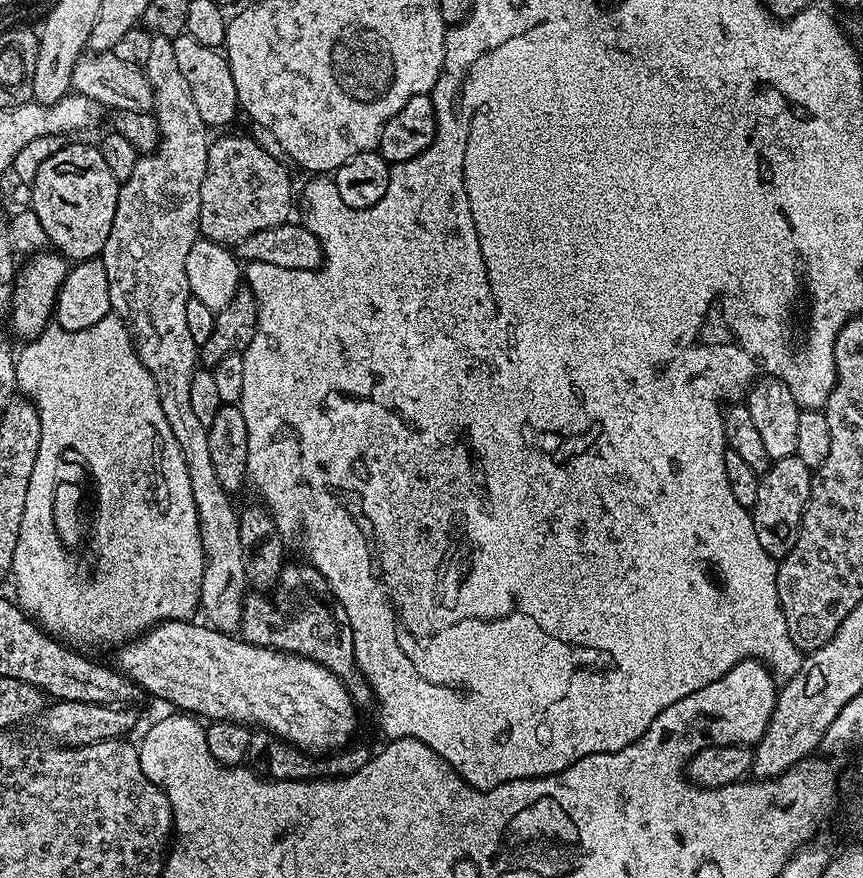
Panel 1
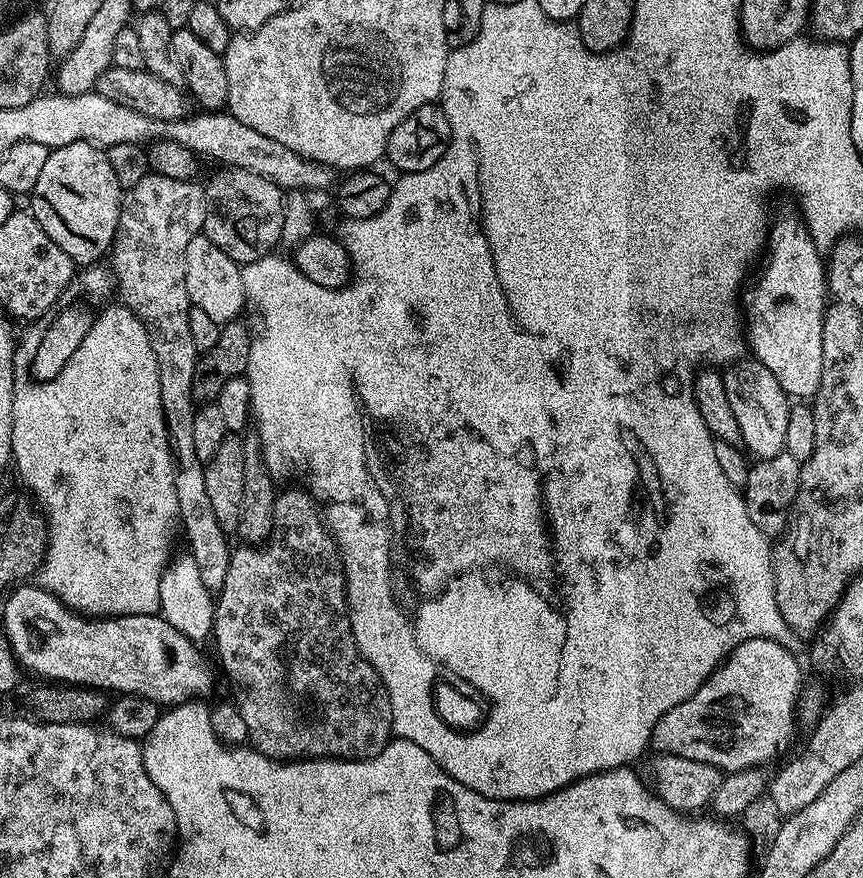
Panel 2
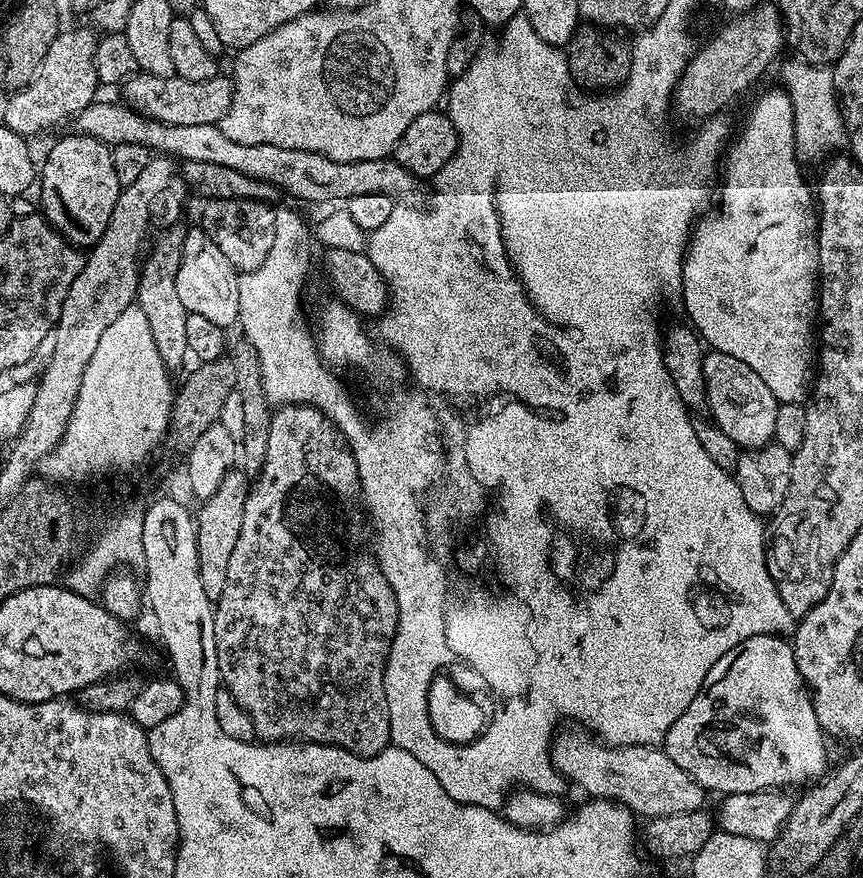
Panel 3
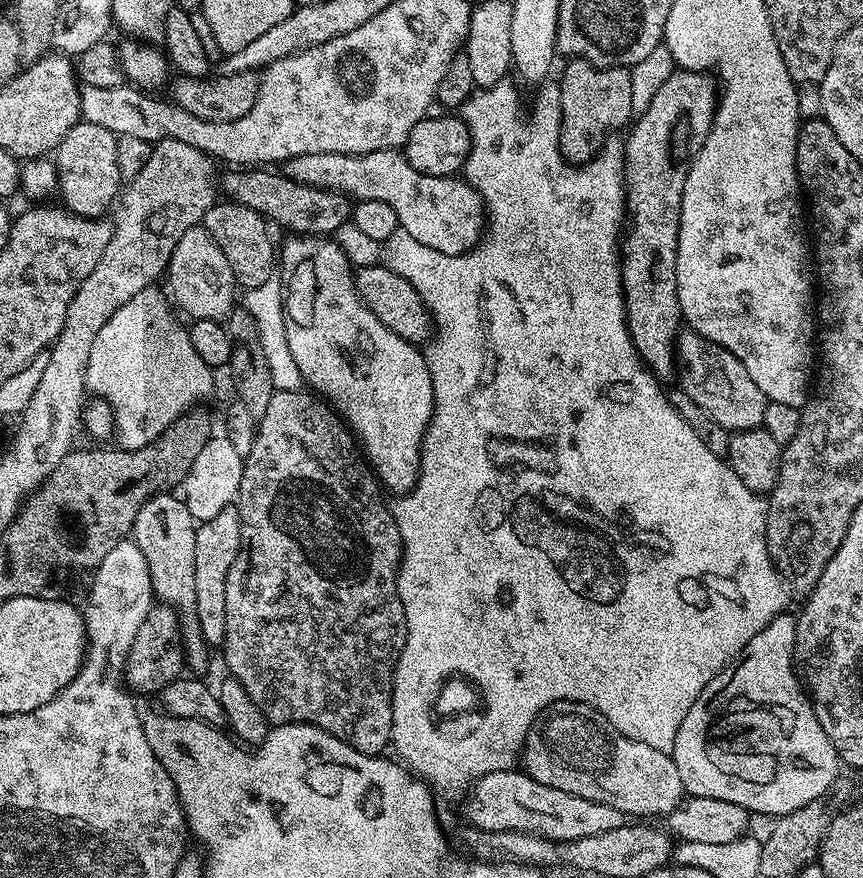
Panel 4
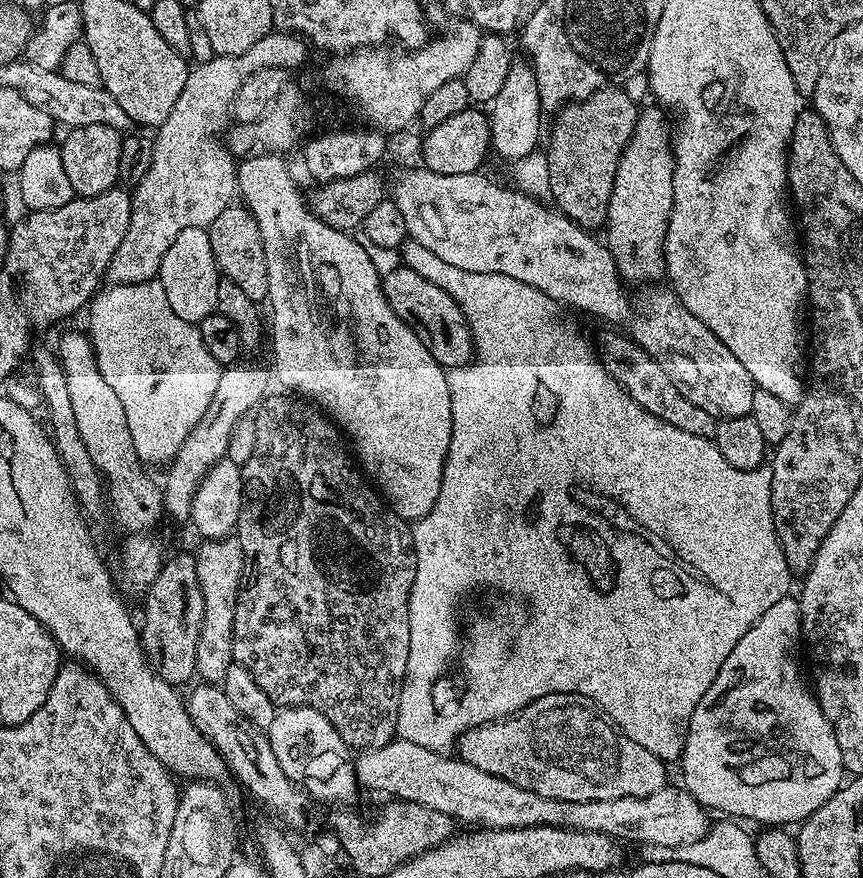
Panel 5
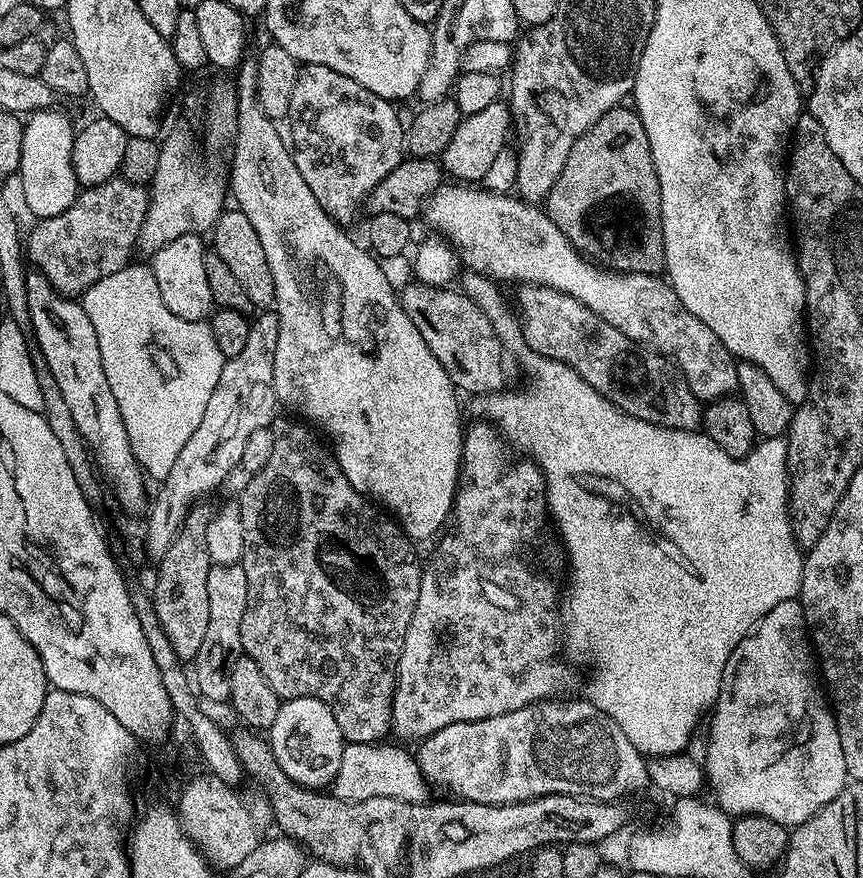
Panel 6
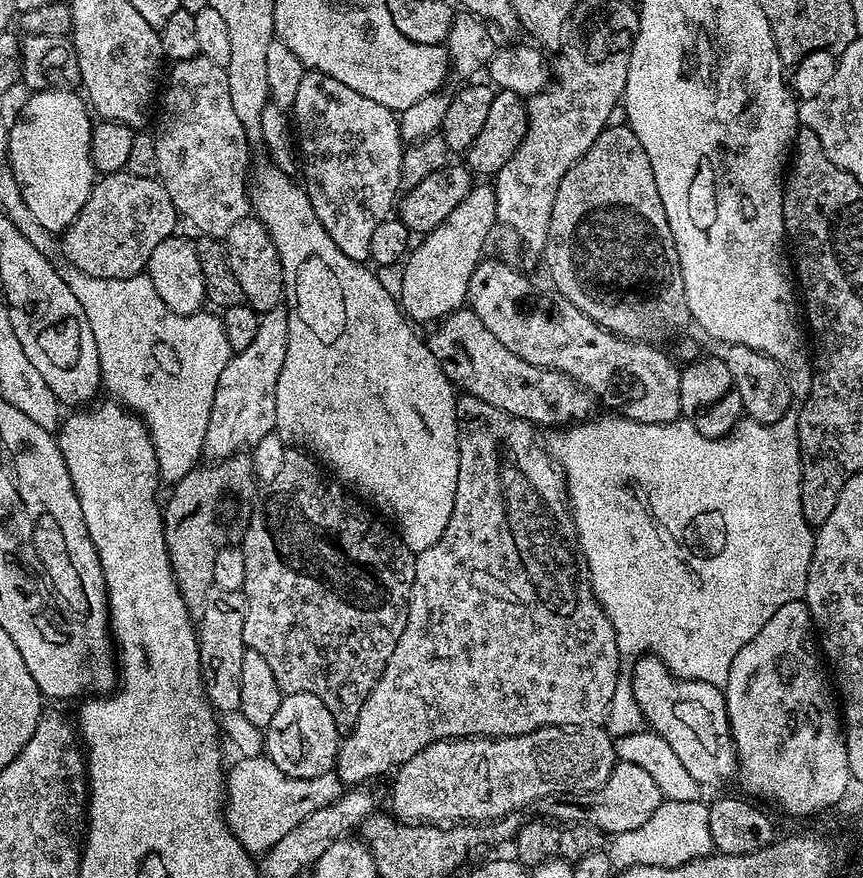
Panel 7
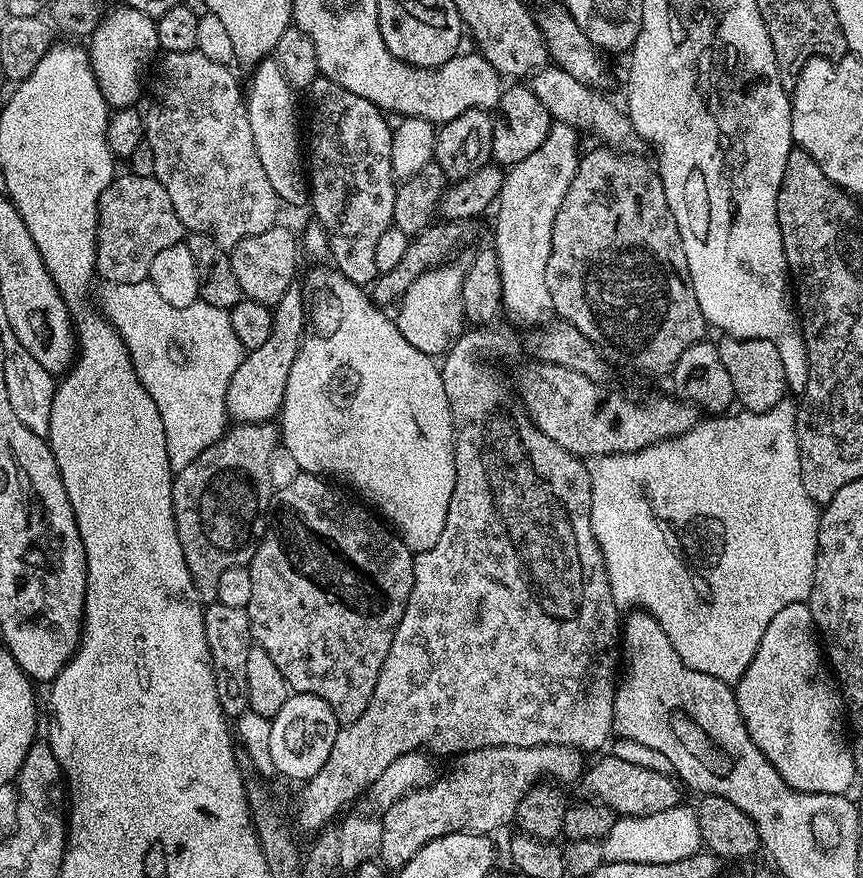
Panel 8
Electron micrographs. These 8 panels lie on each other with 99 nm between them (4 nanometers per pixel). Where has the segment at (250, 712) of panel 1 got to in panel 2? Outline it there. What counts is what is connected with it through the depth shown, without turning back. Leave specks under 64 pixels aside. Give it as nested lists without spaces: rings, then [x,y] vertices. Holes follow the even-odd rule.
[[[28,586],[17,587],[7,597],[9,600],[4,604],[2,634],[8,639],[8,647],[15,663],[23,671],[25,668],[30,675],[41,676],[44,679],[41,681],[59,682],[64,686],[98,688],[109,694],[145,696],[161,706],[175,706],[203,697],[203,692],[211,686],[212,668],[204,661],[203,654],[196,649],[199,647],[170,627],[163,616],[153,614],[93,618],[69,608],[46,588],[24,587]]]

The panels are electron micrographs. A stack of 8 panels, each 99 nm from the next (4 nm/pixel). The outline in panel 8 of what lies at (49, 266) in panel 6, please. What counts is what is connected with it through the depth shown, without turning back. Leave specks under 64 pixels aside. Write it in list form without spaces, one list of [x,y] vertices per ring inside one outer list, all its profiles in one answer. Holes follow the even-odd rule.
[[[117,175],[102,194],[100,218],[96,222],[96,270],[99,279],[110,284],[142,282],[148,279],[150,266],[154,266],[154,254],[166,250],[166,246],[181,243],[185,236],[184,224],[178,214],[174,214],[170,194],[166,194],[166,186],[162,186],[162,182],[158,182],[155,176]]]

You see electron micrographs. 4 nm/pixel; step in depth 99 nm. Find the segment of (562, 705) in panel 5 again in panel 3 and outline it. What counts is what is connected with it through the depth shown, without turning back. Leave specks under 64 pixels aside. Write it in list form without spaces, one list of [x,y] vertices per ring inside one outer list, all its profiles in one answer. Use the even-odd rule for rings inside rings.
[[[568,726],[553,735],[552,764],[569,785],[577,784],[592,798],[607,798],[626,807],[640,818],[677,816],[699,812],[705,807],[706,789],[678,766],[659,747],[614,748],[580,726]]]

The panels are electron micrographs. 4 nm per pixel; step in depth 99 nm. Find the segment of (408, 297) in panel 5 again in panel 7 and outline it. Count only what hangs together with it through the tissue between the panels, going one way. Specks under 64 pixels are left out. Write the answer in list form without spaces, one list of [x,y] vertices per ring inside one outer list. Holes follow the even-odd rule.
[[[465,306],[456,312],[451,312],[432,330],[432,336],[427,337],[428,349],[434,354],[434,358],[440,360],[446,378],[450,378],[450,382],[461,393],[474,398],[482,398],[482,402],[486,402],[506,414],[514,414],[518,418],[527,420],[533,426],[541,426],[540,424],[571,426],[577,422],[583,422],[593,415],[593,397],[585,392],[576,381],[561,372],[534,366],[530,362],[518,358],[518,354],[506,350],[506,346],[502,346],[502,342],[498,342],[498,338],[494,338],[494,334],[490,334],[490,330],[486,330],[486,326],[482,326],[482,318],[478,318],[478,314],[474,314],[471,308]]]

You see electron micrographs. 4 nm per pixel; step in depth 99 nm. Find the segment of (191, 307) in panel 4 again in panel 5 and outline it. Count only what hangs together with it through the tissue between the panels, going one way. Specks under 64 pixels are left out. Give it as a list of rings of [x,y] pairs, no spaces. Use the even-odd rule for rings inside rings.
[[[203,228],[182,230],[178,238],[174,238],[174,246],[166,250],[166,258],[162,258],[159,280],[162,290],[166,290],[166,299],[170,302],[170,310],[184,320],[185,325],[199,325],[202,318],[216,311],[218,302],[218,282],[222,279],[220,267],[216,264],[214,250],[210,250],[210,238]]]

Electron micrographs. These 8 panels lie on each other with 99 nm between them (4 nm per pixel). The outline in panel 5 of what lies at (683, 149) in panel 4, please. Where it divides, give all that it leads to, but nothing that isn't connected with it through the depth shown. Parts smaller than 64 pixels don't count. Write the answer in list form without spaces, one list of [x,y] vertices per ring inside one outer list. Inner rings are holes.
[[[655,107],[648,108],[645,112],[643,109],[636,117],[634,134],[626,150],[622,150],[614,190],[608,203],[606,243],[620,271],[621,281],[629,285],[655,285],[665,279],[668,271],[665,244],[674,206],[676,154],[674,132],[671,127],[668,129],[665,109]]]

